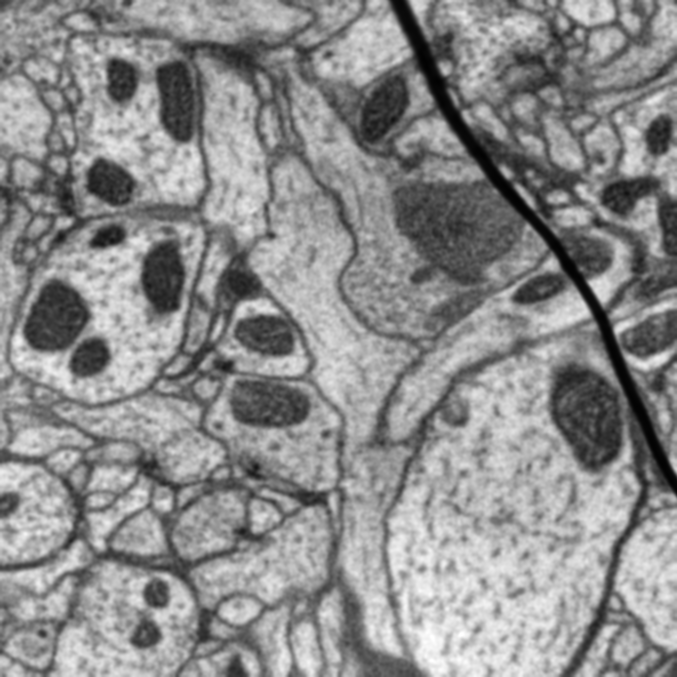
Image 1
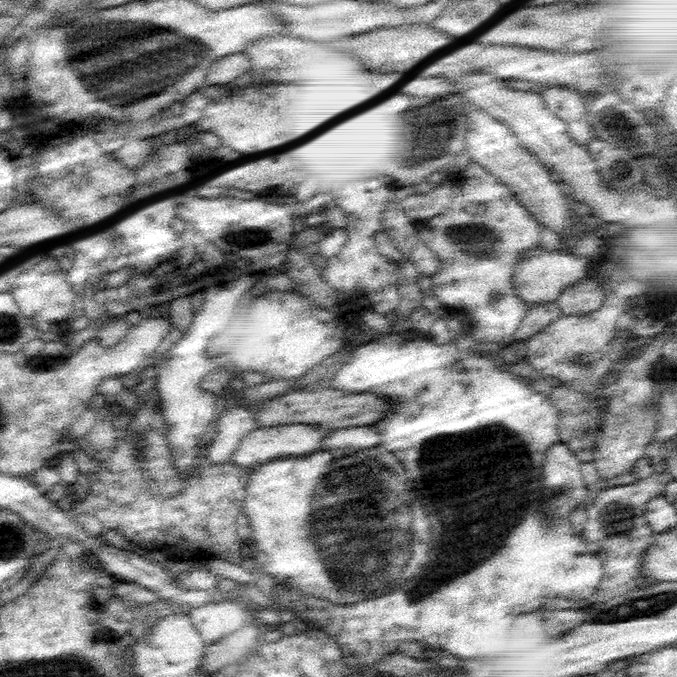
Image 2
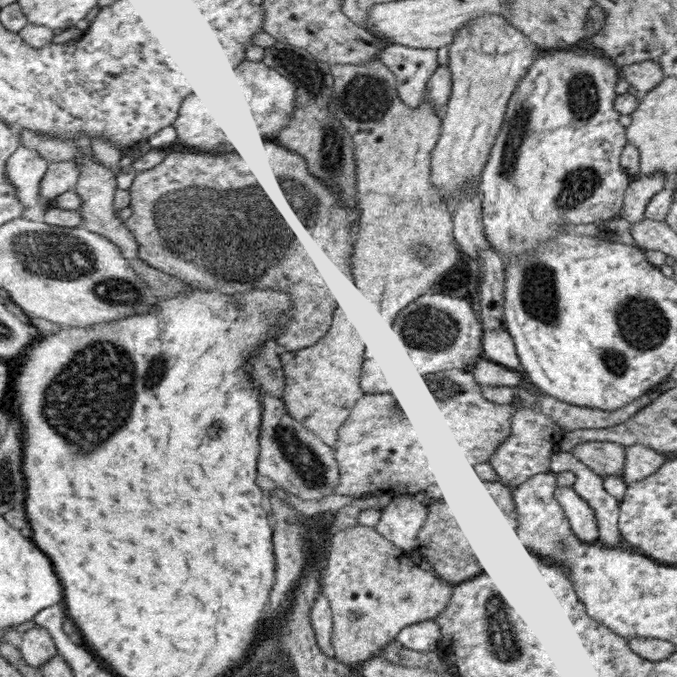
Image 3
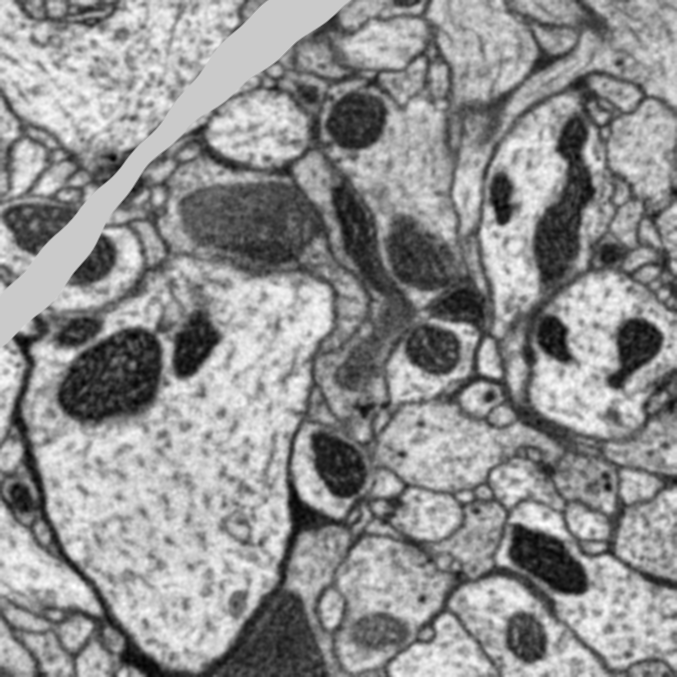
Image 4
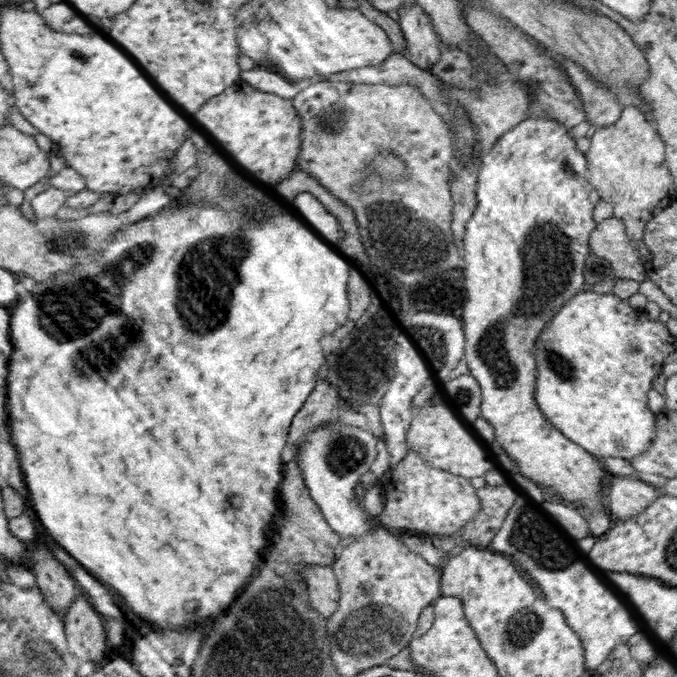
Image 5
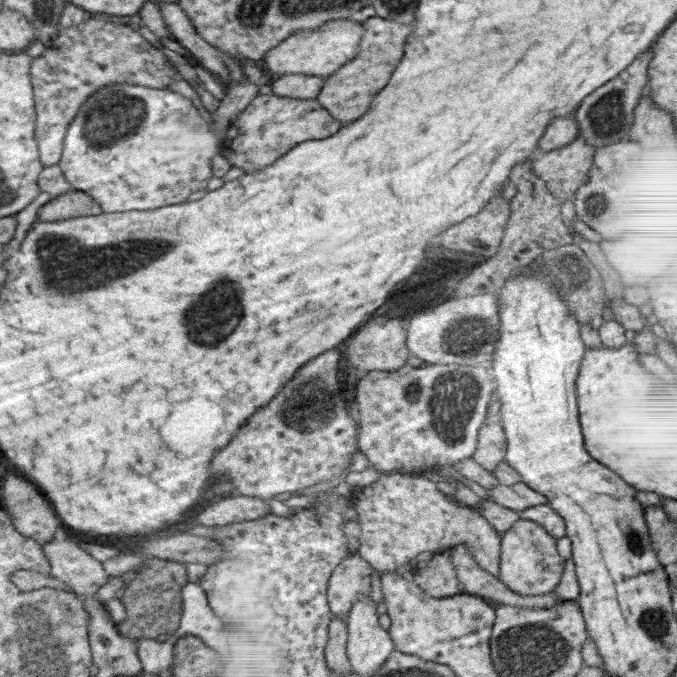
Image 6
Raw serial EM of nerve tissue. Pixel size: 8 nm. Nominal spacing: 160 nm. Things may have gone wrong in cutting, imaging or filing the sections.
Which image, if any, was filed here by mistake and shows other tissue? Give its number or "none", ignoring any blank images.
2

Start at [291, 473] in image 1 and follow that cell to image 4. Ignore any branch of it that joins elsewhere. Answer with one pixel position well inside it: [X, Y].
[430, 445]

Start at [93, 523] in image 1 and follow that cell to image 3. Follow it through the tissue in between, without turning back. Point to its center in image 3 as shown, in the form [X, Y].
[582, 521]

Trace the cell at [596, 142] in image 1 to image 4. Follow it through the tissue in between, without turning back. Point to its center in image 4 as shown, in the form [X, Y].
[30, 162]

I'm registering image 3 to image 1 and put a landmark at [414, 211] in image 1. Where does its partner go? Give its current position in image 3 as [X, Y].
[271, 219]

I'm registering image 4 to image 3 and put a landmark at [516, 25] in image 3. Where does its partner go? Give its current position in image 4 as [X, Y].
[505, 38]

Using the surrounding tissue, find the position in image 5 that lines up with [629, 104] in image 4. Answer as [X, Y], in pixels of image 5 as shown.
[622, 103]

